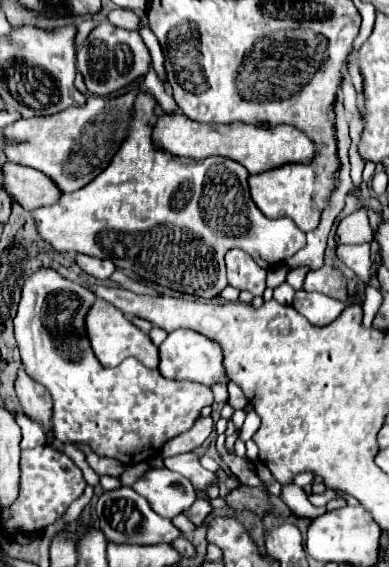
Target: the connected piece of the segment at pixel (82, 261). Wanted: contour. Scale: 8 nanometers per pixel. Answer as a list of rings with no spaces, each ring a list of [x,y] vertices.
[[[77,255],[77,265],[97,277],[97,279],[109,279],[115,273],[115,265],[109,259],[97,259],[97,257],[89,257],[89,255]]]

